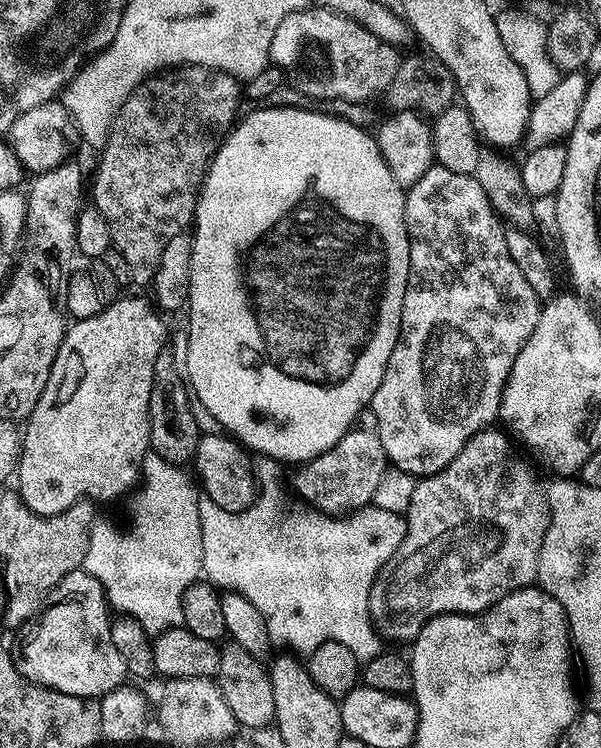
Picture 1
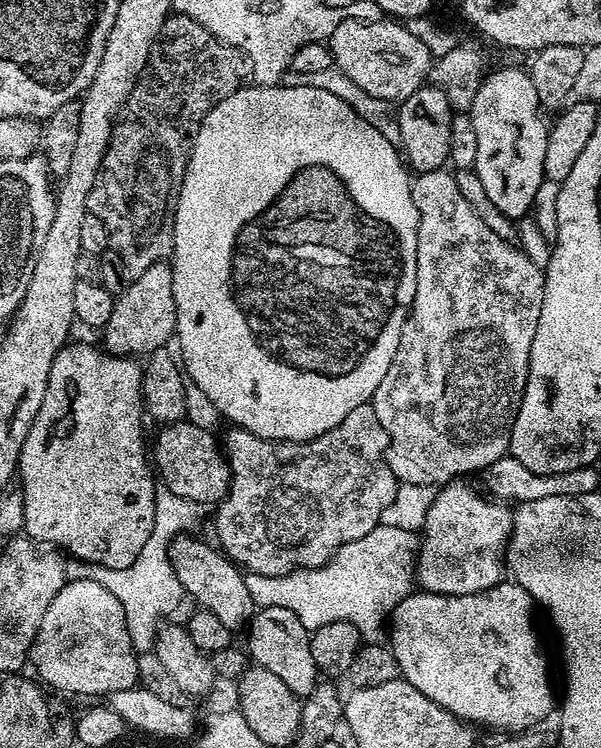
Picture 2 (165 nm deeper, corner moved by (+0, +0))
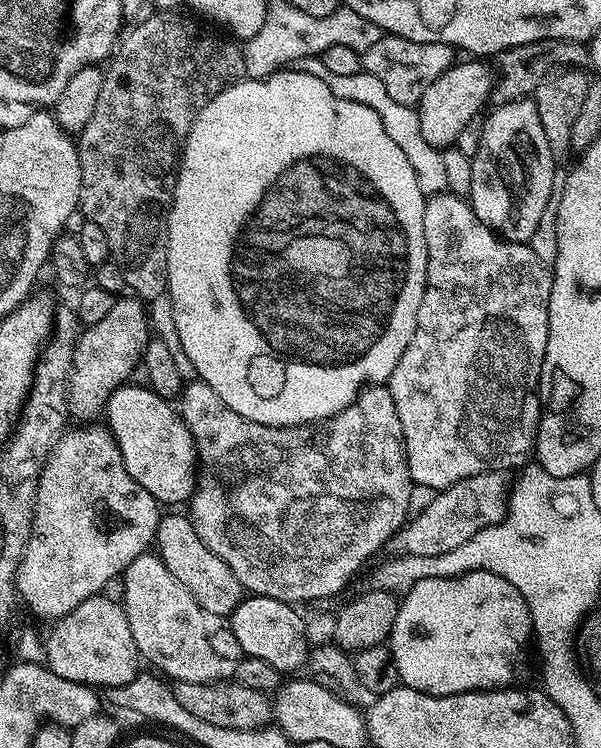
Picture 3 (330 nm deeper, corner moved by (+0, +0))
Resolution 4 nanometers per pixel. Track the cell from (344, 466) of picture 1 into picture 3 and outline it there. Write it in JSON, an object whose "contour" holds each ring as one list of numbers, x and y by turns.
{"contour":[[197,378,185,383,183,392,178,397,178,411,196,443,198,475,196,488,190,501,190,519,194,530,198,530,198,538,234,570,238,582,249,593,257,596,269,596,275,600,283,600,286,604,300,606,303,600,320,600,323,596,336,596,348,584,348,579,363,566,379,548,383,549,392,539,395,532,400,531,409,519,408,507,412,504,412,475,408,469,408,459,404,449,402,422,398,420,398,410,394,410,394,398,386,386,368,386,361,391,355,400,340,409,338,414,317,419,315,424,295,424,289,428,266,426,262,422,254,422,242,414,234,414,210,390,210,386]]}

